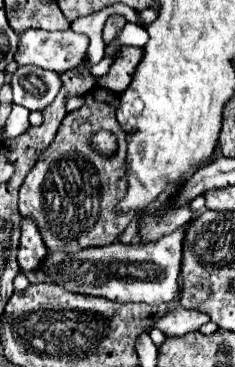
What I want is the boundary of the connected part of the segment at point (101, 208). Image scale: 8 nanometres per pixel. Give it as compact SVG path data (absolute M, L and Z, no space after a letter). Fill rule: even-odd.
M96 86L82 98L82 108L64 116L56 138L40 154L20 188L20 214L30 216L40 226L48 252L56 248L78 252L88 246L112 244L134 218L132 212L120 216L114 210L116 200L126 192L126 134L116 120L118 102L110 102L118 94ZM100 130L116 136L118 148L112 156L104 156L92 148L92 136Z

